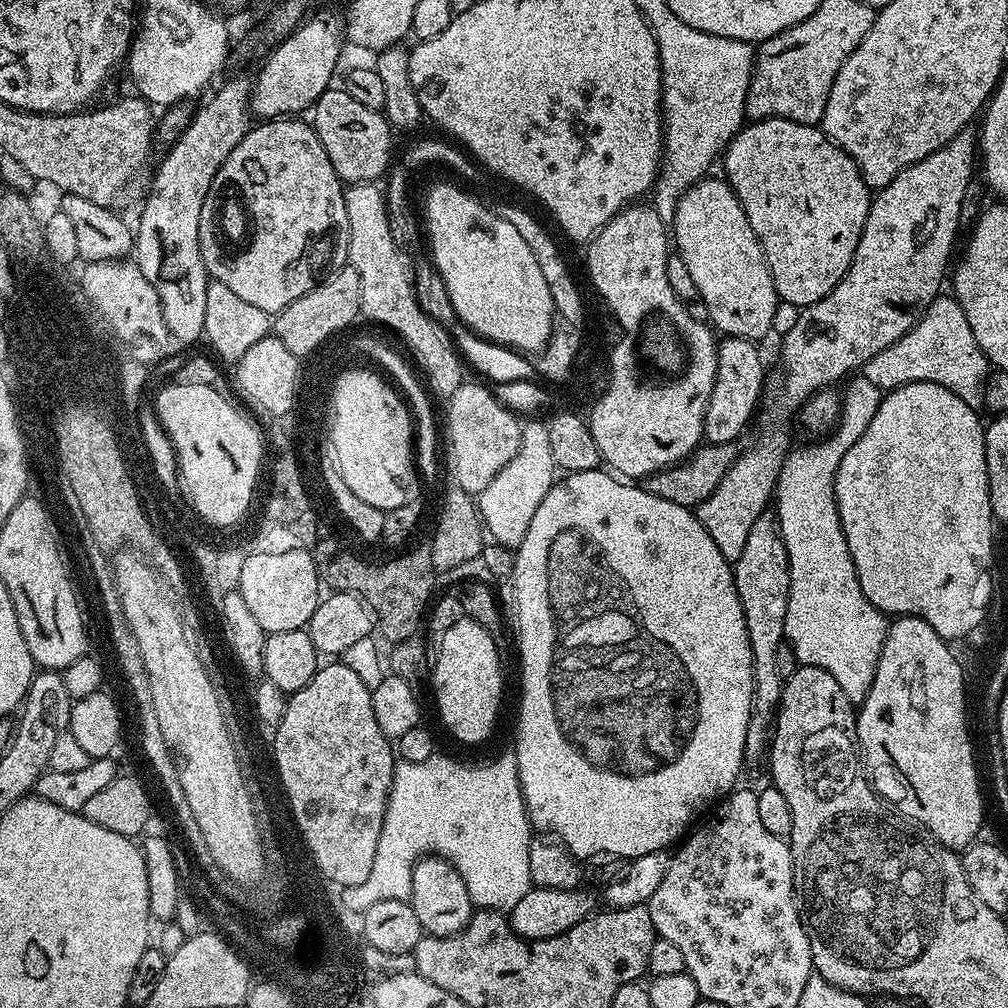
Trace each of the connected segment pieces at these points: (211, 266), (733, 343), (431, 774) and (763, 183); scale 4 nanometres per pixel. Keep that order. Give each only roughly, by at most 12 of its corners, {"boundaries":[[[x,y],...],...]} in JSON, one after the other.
{"boundaries":[[[300,118],[249,127],[218,170],[252,204],[209,277],[278,314],[348,263],[345,185]],[[724,336],[704,440],[731,445],[755,417],[764,360],[755,343]],[[515,755],[400,760],[350,910],[453,864],[480,910],[534,887]],[[758,120],[723,175],[777,297],[848,273],[872,205],[819,127]]]}

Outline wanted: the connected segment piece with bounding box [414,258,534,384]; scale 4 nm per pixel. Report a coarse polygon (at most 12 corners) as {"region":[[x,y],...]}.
{"region":[[416,260],[416,301],[451,333],[465,361],[502,384],[529,380],[515,349],[477,336],[460,320],[444,280]]}

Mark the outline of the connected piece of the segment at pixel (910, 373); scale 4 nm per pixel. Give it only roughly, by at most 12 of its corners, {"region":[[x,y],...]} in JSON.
{"region":[[955,297],[933,299],[862,369],[882,390],[983,401],[988,357]]}

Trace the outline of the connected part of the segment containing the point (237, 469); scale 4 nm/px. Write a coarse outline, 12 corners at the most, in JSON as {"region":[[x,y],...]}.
{"region":[[220,388],[155,393],[179,487],[208,524],[253,507],[260,432]]}

